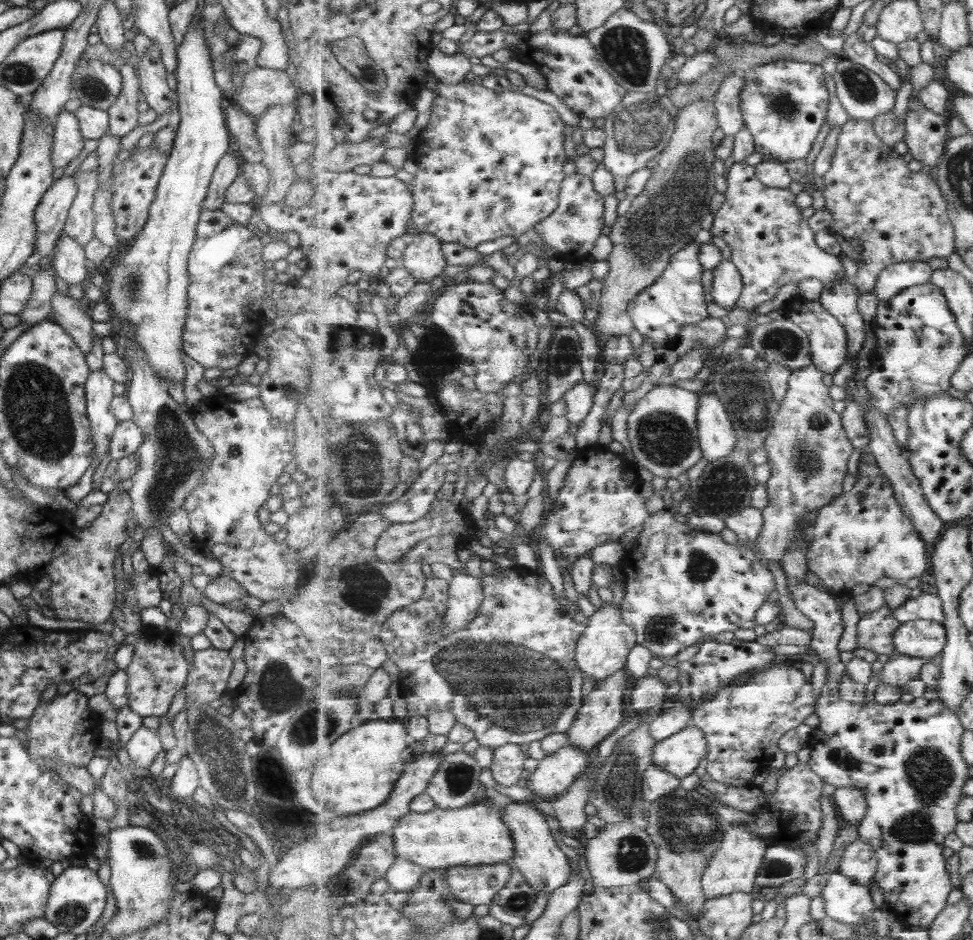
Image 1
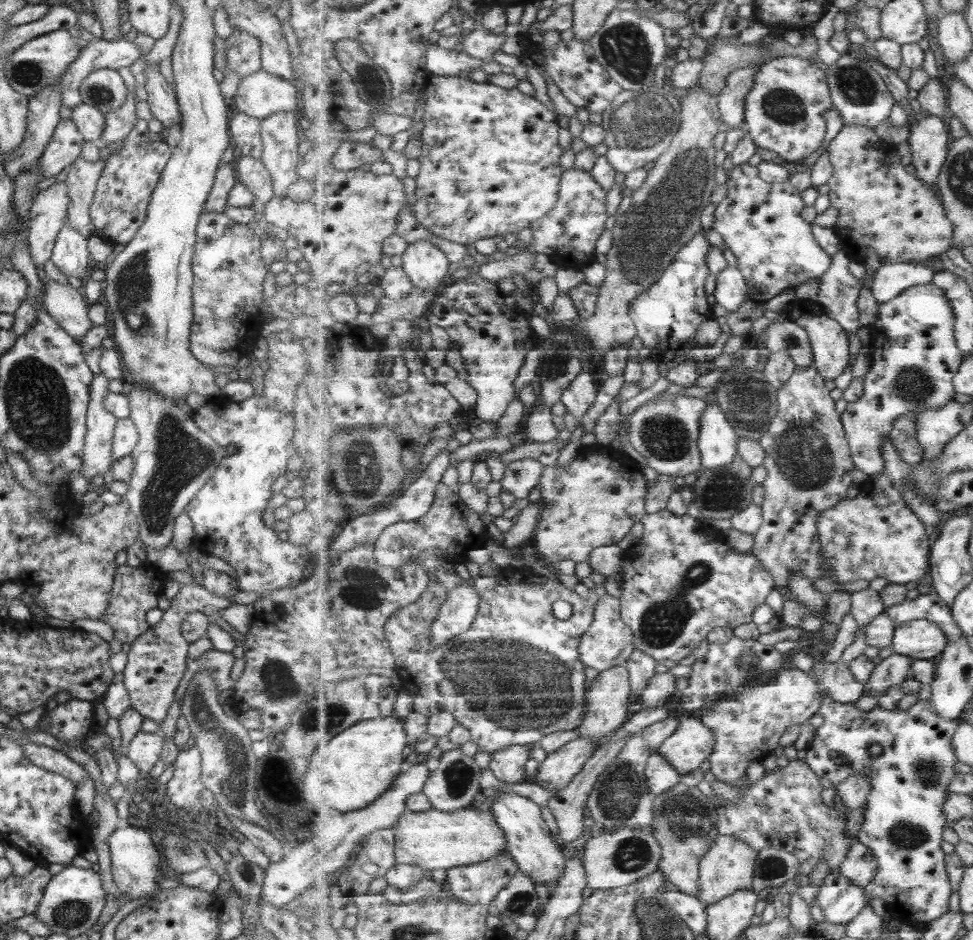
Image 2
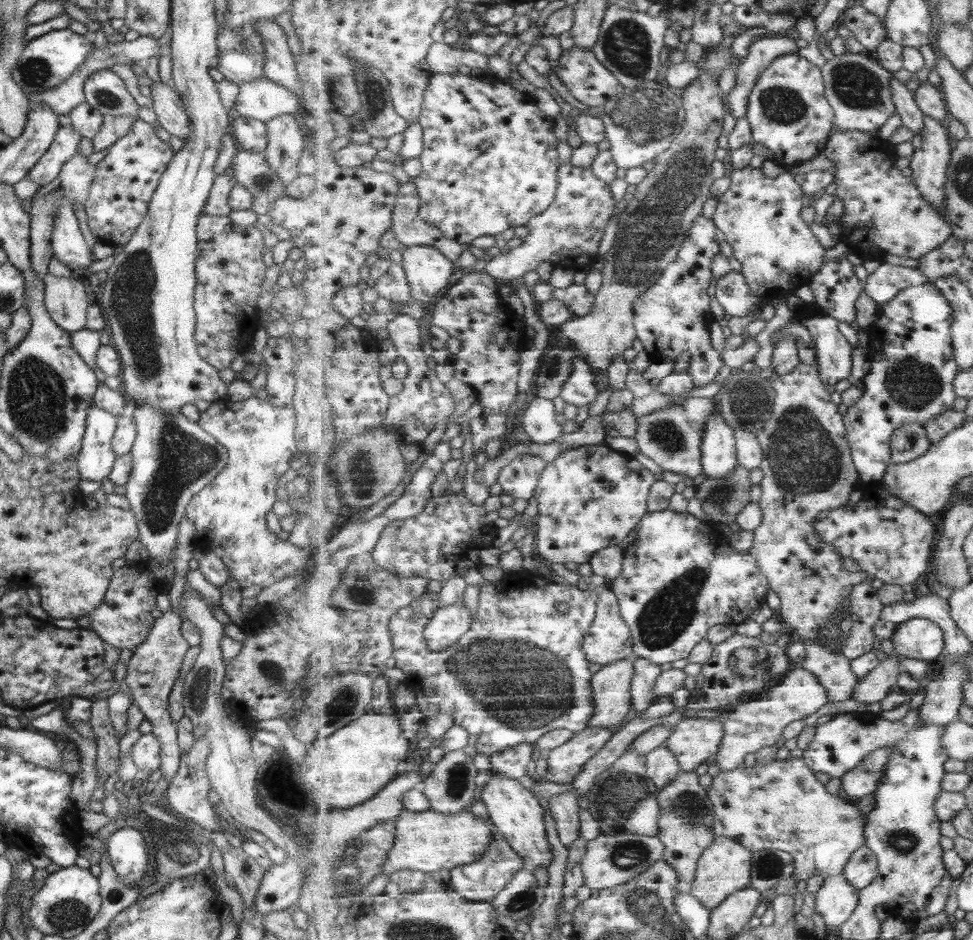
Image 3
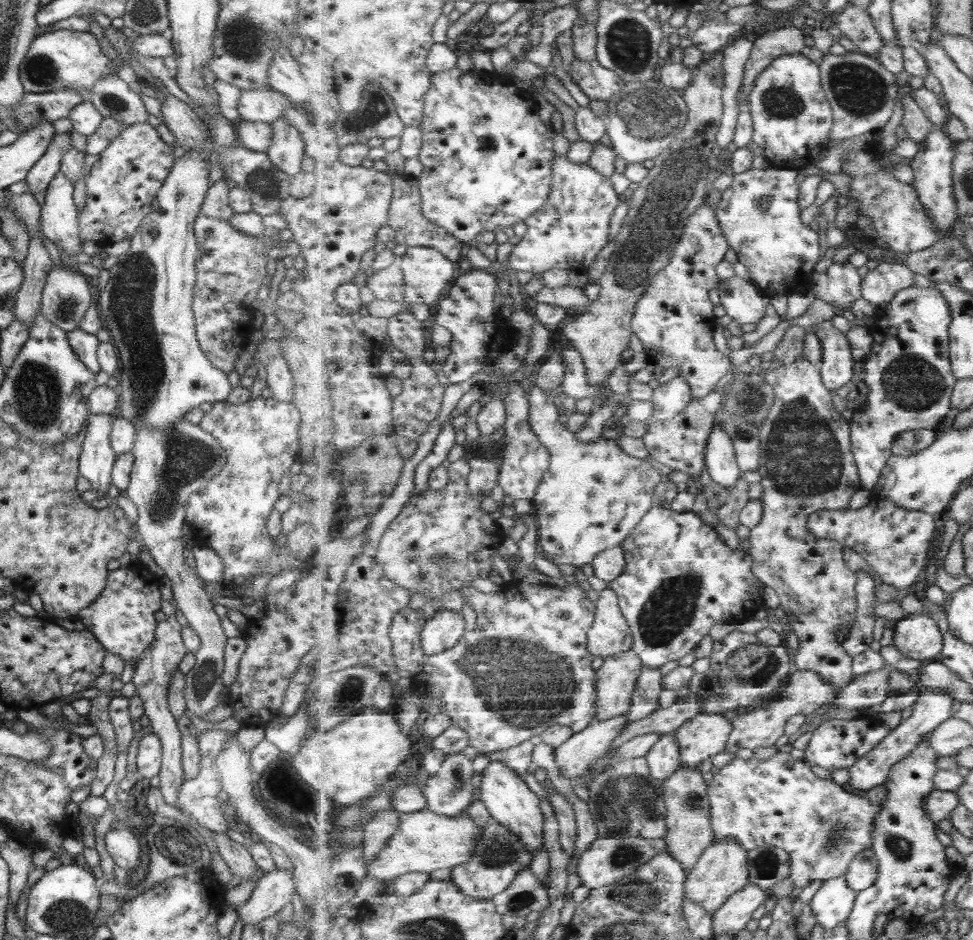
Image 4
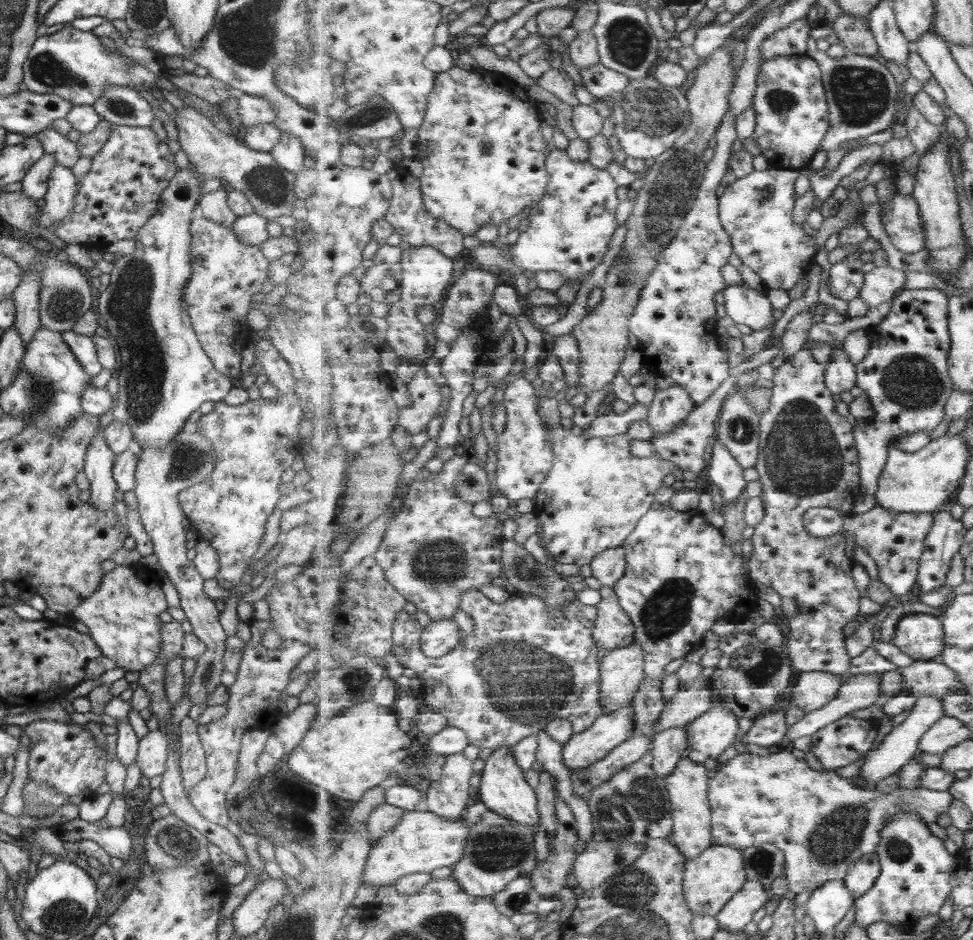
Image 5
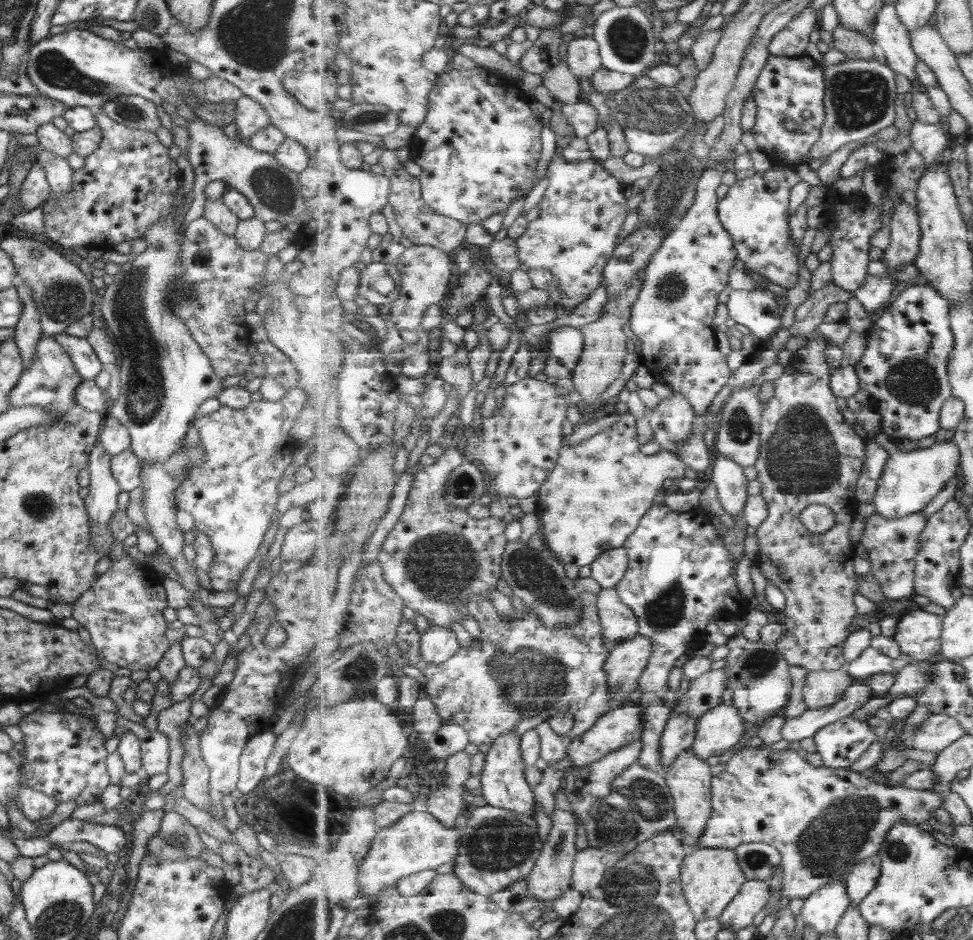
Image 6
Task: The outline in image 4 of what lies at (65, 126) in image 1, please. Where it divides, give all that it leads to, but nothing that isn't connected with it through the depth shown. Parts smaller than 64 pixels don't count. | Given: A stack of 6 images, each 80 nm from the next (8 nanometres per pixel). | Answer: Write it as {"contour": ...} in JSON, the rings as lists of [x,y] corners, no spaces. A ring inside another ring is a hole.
{"contour":[[[69,132],[54,133],[43,156],[30,168],[24,178],[29,194],[33,195],[47,189],[53,177],[60,172],[60,161],[70,148],[72,146]]]}

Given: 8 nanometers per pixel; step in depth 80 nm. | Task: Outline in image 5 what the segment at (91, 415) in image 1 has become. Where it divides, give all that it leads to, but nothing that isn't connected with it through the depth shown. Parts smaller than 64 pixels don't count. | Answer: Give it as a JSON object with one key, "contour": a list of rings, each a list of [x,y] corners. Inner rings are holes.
{"contour":[[[101,428],[93,434],[83,456],[82,472],[89,481],[90,497],[87,501],[94,509],[104,511],[112,508],[115,502],[113,492],[116,490],[112,478],[114,455],[105,444]]]}

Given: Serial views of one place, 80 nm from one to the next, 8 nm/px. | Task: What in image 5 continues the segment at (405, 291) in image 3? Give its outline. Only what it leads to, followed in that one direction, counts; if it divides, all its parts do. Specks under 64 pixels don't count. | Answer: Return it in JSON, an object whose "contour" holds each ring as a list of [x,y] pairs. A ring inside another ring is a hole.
{"contour":[[[375,263],[367,269],[364,277],[361,279],[362,292],[369,296],[371,300],[392,305],[393,303],[397,303],[402,297],[402,292],[399,287],[394,291],[386,292],[381,288],[381,282],[383,282],[385,278],[392,278],[397,284],[400,284],[403,277],[404,272],[400,263]]]}

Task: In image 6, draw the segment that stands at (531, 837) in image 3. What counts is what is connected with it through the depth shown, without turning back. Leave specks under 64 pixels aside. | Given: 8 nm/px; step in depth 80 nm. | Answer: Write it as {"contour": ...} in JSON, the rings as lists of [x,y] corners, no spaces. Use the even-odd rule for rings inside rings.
{"contour":[[[514,730],[503,734],[492,743],[487,752],[486,765],[480,780],[482,795],[488,804],[512,810],[517,814],[525,814],[527,819],[530,819],[531,816],[535,817],[536,796],[533,787],[527,784],[527,778],[525,778],[527,764],[522,754],[522,735]]]}

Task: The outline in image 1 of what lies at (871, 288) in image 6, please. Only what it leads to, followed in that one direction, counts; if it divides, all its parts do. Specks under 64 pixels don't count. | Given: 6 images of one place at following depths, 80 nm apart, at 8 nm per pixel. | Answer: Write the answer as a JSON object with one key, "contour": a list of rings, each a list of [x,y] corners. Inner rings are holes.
{"contour":[[[898,262],[882,270],[873,293],[880,300],[887,300],[897,296],[906,288],[927,284],[933,273],[933,268],[927,262]]]}

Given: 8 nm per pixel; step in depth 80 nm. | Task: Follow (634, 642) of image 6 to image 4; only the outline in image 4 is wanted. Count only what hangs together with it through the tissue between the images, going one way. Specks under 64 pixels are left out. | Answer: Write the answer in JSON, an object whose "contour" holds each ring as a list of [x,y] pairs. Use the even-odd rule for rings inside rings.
{"contour":[[[633,649],[604,659],[603,665],[597,670],[598,720],[609,720],[628,714],[643,667],[641,657]]]}

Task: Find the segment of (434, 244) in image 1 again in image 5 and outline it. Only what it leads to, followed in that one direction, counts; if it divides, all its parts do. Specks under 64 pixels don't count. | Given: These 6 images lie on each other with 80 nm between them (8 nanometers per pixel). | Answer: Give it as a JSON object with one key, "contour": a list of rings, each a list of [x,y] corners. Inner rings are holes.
{"contour":[[[423,245],[418,247],[411,246],[405,249],[400,262],[404,277],[398,284],[401,298],[397,303],[393,303],[385,319],[389,326],[387,336],[385,336],[388,346],[395,350],[395,354],[425,354],[427,352],[427,332],[423,322],[417,318],[417,308],[427,306],[427,304],[437,304],[444,300],[445,288],[451,288],[453,284],[453,260],[443,254],[438,248]],[[423,367],[419,374],[407,383],[411,405],[399,412],[398,424],[411,435],[426,431],[427,424],[436,418],[443,404],[446,386],[440,379],[429,377]]]}

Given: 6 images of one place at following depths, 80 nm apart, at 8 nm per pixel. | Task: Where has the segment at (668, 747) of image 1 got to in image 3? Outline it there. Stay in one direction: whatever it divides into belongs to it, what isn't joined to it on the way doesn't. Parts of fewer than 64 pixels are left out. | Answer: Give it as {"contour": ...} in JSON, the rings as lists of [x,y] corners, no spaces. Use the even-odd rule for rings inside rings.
{"contour":[[[683,717],[666,745],[674,752],[682,770],[691,772],[716,756],[724,736],[725,729],[716,718]]]}

